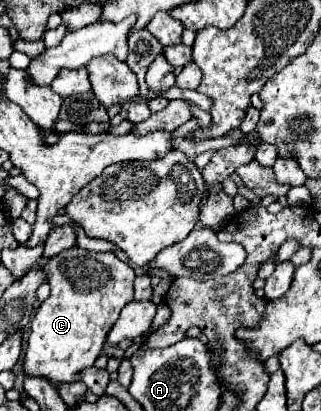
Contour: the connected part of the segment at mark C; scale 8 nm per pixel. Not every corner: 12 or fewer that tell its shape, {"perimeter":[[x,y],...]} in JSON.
{"perimeter":[[70,247],[46,261],[26,375],[72,383],[134,299],[134,269]]}

